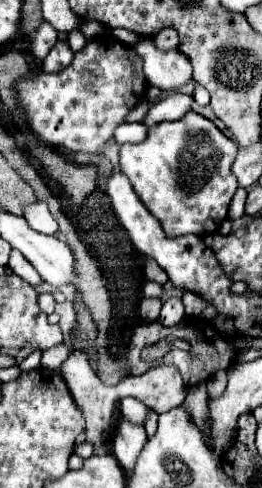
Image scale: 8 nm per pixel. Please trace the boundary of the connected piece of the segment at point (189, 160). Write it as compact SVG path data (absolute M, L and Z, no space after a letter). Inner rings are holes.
M190 110L176 122L160 122L148 128L148 136L140 144L122 144L120 146L120 172L128 176L130 184L136 188L136 194L146 204L146 208L160 220L168 236L182 234L206 234L216 232L218 226L228 216L230 200L238 188L230 166L236 158L238 146L226 138L212 120Z

